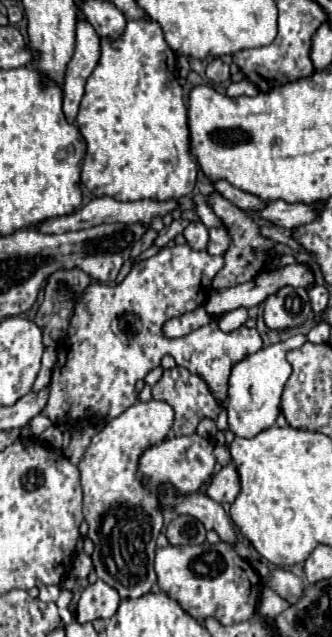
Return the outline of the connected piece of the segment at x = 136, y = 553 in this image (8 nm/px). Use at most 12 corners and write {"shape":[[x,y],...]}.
{"shape":[[166,402],[110,420],[78,464],[100,580],[156,584],[162,506],[136,460],[172,428]]}

